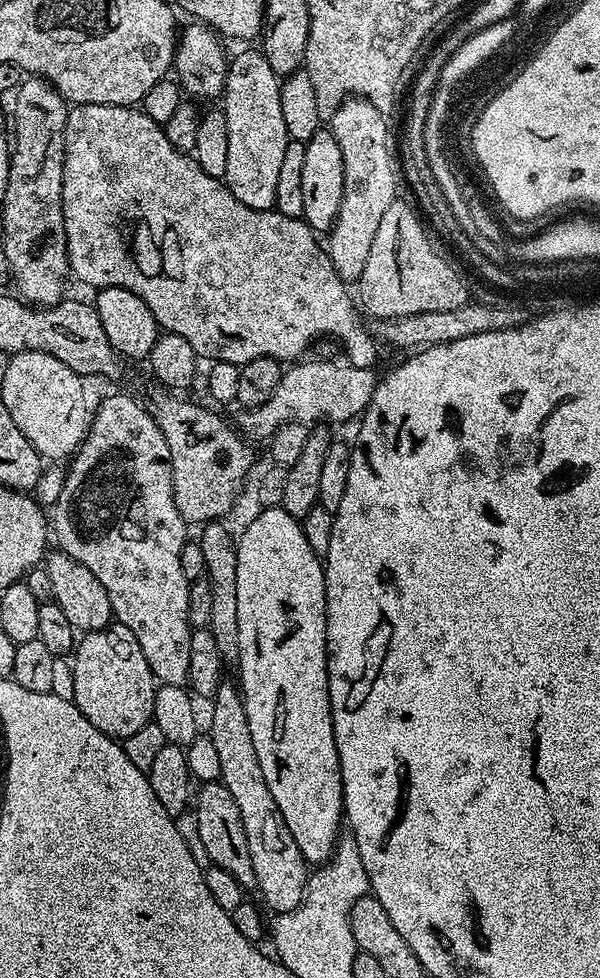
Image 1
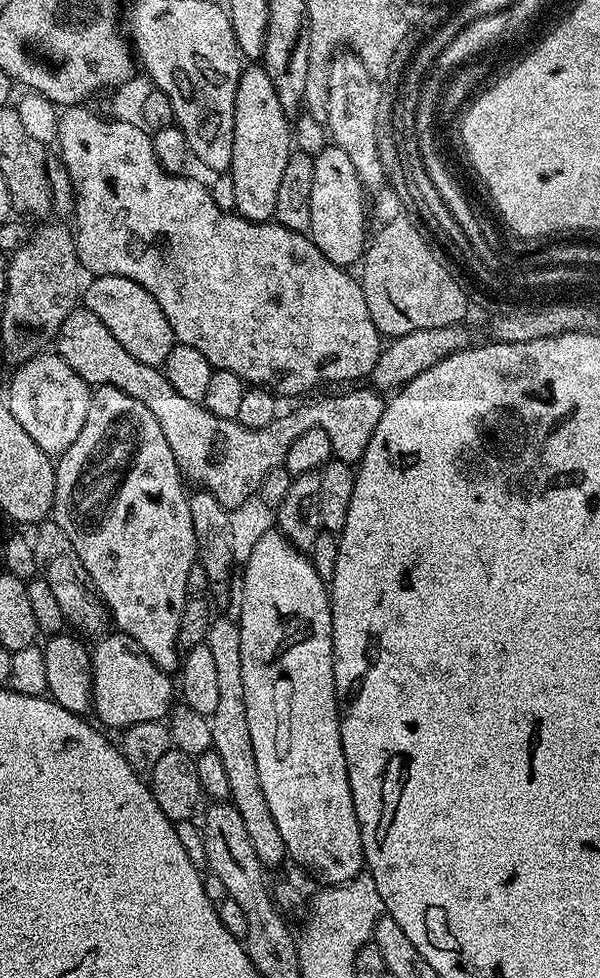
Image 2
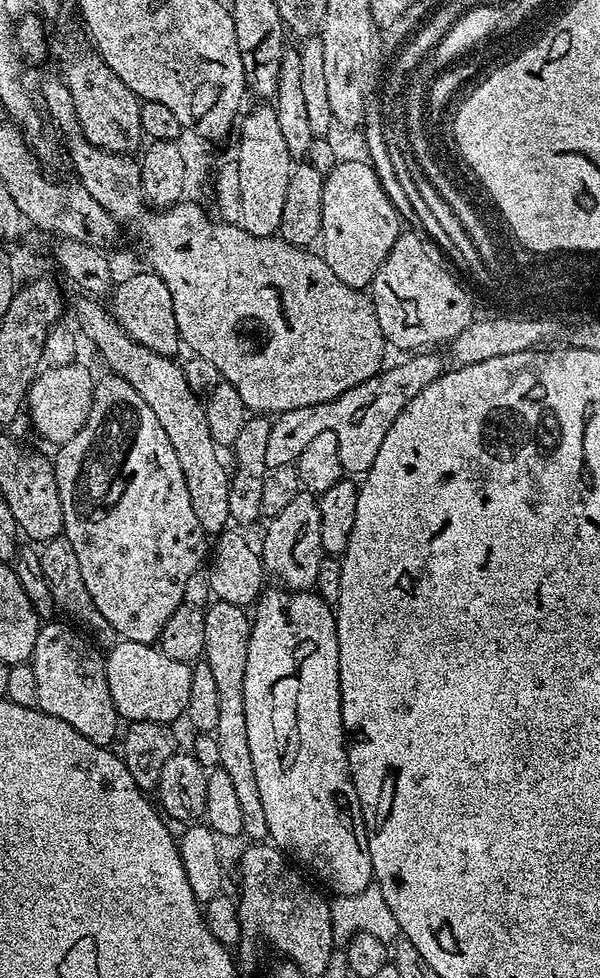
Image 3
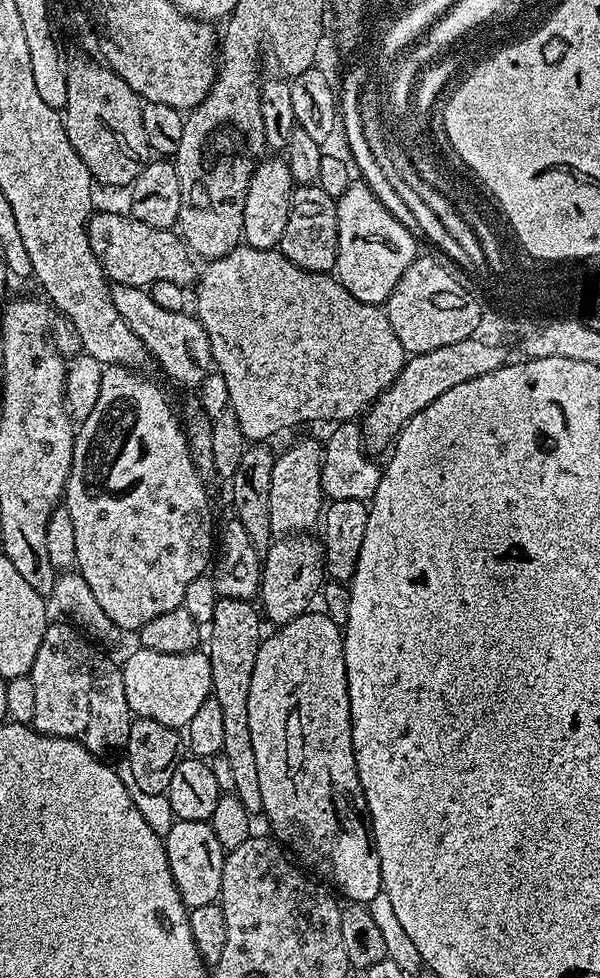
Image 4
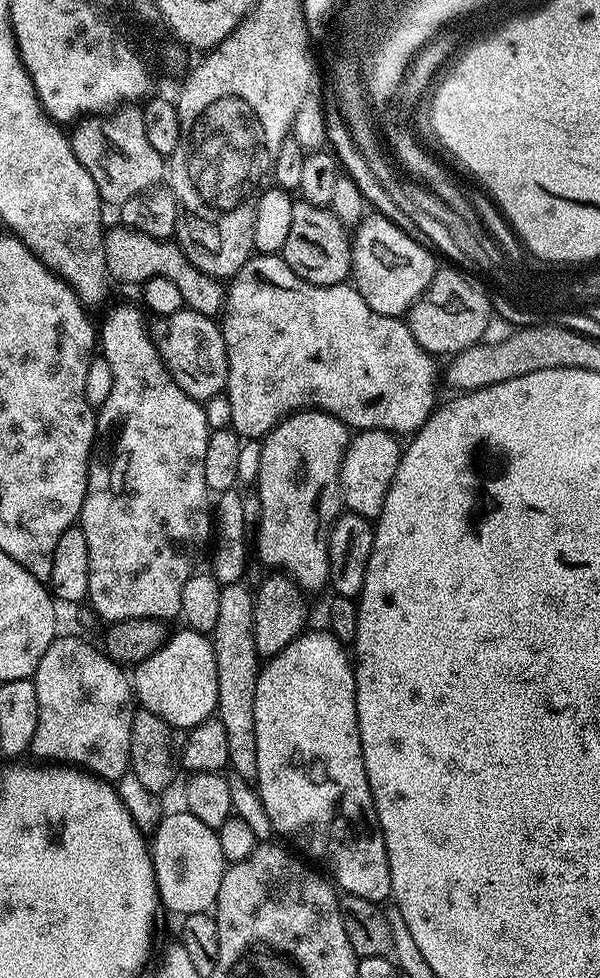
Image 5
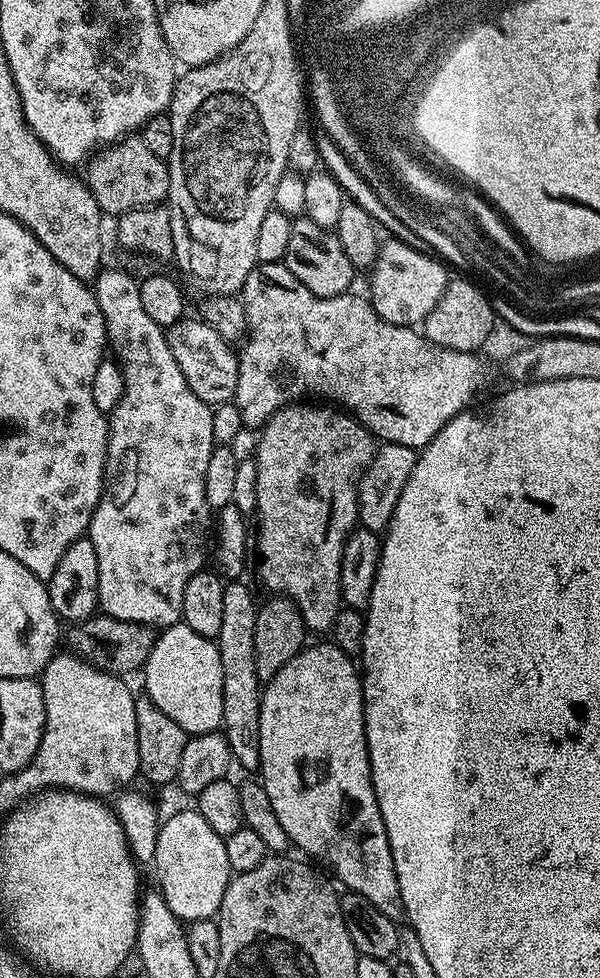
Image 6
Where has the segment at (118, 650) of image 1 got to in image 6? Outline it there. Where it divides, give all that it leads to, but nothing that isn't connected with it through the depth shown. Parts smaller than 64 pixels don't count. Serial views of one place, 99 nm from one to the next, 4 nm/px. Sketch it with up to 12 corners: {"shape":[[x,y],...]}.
{"shape":[[171,624],[144,663],[147,699],[189,736],[223,725],[215,639]]}

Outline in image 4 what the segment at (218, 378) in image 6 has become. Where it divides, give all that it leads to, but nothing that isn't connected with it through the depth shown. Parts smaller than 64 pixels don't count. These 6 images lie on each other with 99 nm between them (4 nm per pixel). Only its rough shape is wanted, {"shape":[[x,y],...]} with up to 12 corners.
{"shape":[[112,284],[122,322],[176,384],[213,371],[206,330],[151,291]]}

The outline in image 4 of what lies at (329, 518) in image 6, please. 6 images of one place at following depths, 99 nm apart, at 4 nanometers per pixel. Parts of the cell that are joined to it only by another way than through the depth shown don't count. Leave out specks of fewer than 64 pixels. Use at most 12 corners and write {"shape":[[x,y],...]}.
{"shape":[[300,440],[273,462],[270,526],[317,527],[326,504],[322,444]]}

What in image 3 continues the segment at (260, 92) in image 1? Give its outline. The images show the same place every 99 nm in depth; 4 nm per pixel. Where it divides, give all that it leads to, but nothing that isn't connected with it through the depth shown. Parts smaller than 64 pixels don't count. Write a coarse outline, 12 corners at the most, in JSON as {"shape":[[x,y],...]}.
{"shape":[[275,107],[239,125],[239,225],[275,236],[294,158]]}

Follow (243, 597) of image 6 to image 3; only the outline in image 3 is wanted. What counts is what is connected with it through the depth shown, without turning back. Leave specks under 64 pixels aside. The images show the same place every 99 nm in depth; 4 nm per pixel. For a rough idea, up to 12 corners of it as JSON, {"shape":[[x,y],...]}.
{"shape":[[209,603],[203,663],[218,689],[220,767],[230,774],[242,833],[268,840],[246,735],[243,607]]}

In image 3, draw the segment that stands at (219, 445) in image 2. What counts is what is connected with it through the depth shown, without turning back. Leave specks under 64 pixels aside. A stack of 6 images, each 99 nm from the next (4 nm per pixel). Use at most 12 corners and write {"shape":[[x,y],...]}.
{"shape":[[436,350],[337,400],[272,420],[268,467],[295,465],[322,430],[345,473],[374,466],[394,418],[446,370]]}

